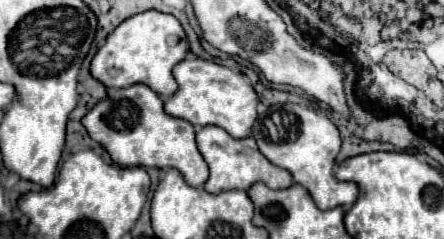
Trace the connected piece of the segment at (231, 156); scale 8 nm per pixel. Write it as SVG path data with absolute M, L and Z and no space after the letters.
M202 126L196 132L196 142L200 148L200 154L204 156L206 164L210 166L210 178L204 184L204 190L210 194L220 194L226 190L248 190L256 182L264 182L270 188L290 188L294 184L292 174L288 170L282 170L274 166L256 146L256 140L244 138L236 140L226 130L218 126Z

